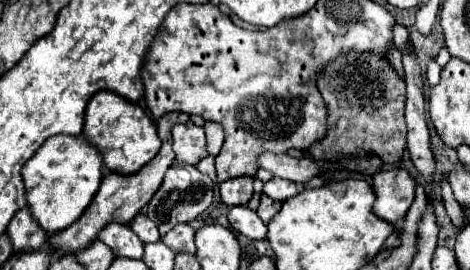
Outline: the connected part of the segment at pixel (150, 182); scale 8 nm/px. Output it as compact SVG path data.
M168 112L168 114L164 114L156 124L158 126L158 136L162 138L160 152L146 166L142 166L138 172L134 172L130 176L118 176L118 172L108 170L104 174L104 178L102 178L100 190L96 192L94 200L84 210L84 214L74 224L64 228L62 232L52 234L50 246L54 250L68 250L70 254L74 254L76 250L88 246L96 238L100 228L104 228L106 224L110 224L110 222L128 224L150 202L150 196L154 196L154 192L158 190L158 184L162 184L162 176L166 174L166 168L170 168L170 164L176 162L176 156L174 156L174 150L172 150L172 144L170 144L170 128L174 128L174 124L184 124L188 120L190 120L190 116L184 114L184 112L180 112L180 114L178 112Z

